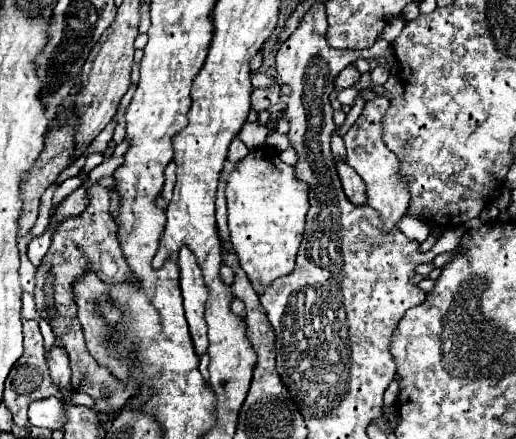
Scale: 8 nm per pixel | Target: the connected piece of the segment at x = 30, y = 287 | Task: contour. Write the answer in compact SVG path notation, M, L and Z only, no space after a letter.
M27 252L20 255L20 268L18 272L23 291L33 294L37 268L28 259Z

